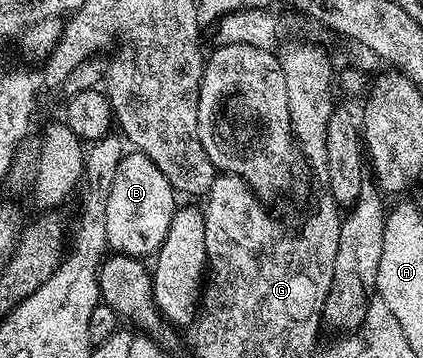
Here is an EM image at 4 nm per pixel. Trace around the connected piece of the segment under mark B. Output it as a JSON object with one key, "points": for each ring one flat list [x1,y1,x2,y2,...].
{"points":[[140,153,124,154,115,170,113,189,109,189,109,201,105,205,108,248,121,255,154,256,169,233,171,218,177,210,175,199,176,190,149,157]]}

